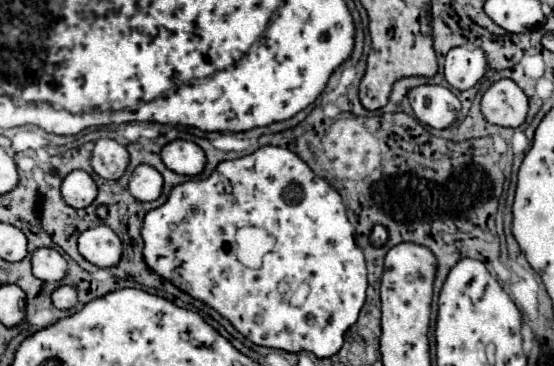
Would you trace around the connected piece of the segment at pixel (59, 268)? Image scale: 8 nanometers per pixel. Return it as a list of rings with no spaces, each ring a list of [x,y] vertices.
[[[38,248],[32,254],[32,274],[44,282],[58,282],[66,274],[66,260],[54,248]]]

